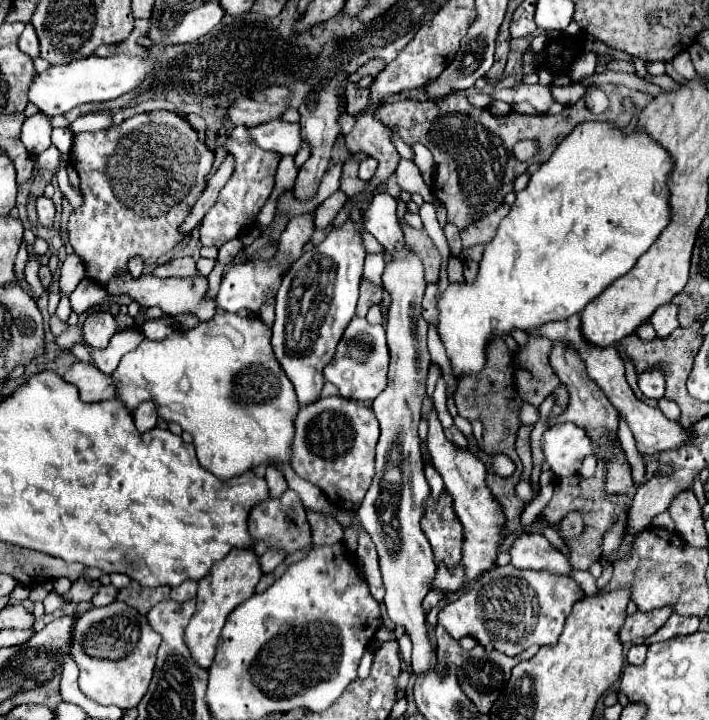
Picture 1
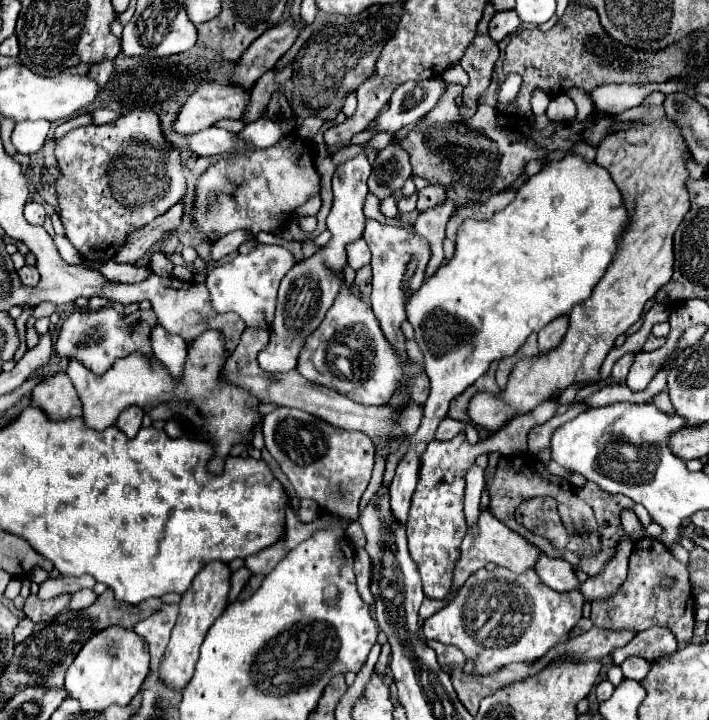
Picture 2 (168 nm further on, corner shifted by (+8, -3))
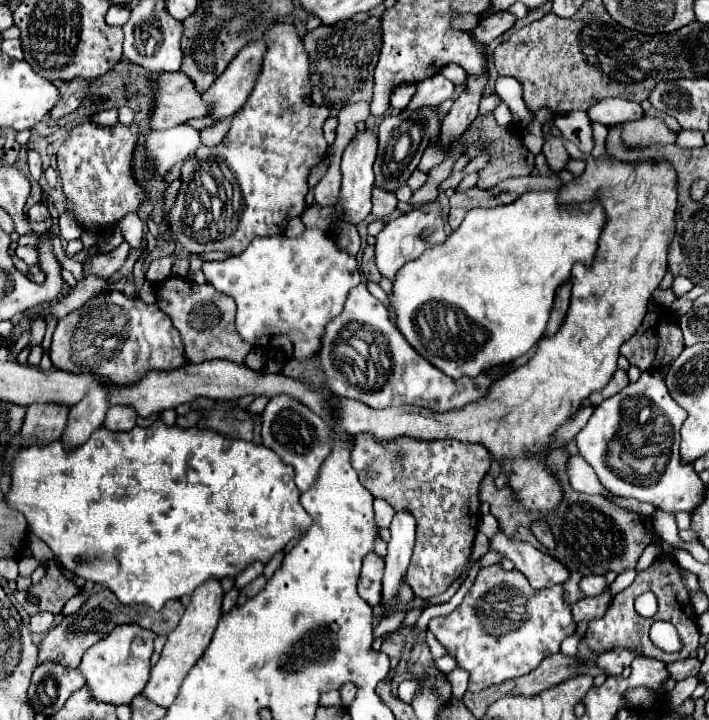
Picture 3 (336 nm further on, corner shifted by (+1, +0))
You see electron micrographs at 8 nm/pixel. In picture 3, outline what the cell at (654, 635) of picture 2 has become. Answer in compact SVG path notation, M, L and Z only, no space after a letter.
M624 647L612 649L608 653L598 655L596 657L596 665L602 667L608 675L620 675L624 671L624 667L628 667L634 661L634 657L638 657L638 653L640 653L638 649L636 651L624 649Z

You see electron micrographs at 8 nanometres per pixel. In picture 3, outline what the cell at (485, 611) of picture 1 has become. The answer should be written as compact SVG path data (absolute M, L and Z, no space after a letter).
M490 565L478 571L478 577L464 601L450 615L434 617L428 623L428 629L448 649L448 653L458 659L458 667L470 673L468 689L478 693L490 685L498 685L508 679L518 679L534 671L544 657L560 651L560 643L566 637L576 633L576 621L572 617L572 605L564 601L562 585L554 585L548 589L532 589L528 585L528 579L520 571L506 571L500 565Z

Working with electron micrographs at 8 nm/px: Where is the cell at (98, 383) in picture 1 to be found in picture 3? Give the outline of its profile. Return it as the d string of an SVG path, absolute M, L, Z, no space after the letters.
M32 403L28 405L22 425L22 445L50 443L62 437L68 423L70 407L56 403Z

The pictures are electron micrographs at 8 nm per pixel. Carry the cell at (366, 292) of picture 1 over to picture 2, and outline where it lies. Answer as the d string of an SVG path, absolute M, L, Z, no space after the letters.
M365 264L363 268L357 270L355 286L359 288L359 292L361 292L363 296L369 296L369 294L371 294L371 266L369 266L369 264Z

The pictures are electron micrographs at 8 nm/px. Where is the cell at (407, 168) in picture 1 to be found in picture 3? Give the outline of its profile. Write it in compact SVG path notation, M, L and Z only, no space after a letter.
M276 23L272 29L268 29L264 41L268 45L268 51L260 79L240 113L234 115L230 133L218 147L200 147L196 151L196 157L190 157L182 165L182 187L170 213L170 231L172 239L182 243L184 249L192 253L230 251L232 255L240 255L250 245L252 237L282 235L288 221L306 209L304 199L310 189L310 169L326 155L322 125L328 117L328 109L314 105L310 107L302 99L310 93L308 55L302 39L292 25Z

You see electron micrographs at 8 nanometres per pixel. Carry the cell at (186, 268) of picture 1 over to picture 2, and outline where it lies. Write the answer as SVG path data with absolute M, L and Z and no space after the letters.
M83 260L83 266L85 268L93 268L97 272L103 272L105 280L109 280L111 284L117 284L117 282L141 282L147 278L149 274L149 268L147 266L133 266L133 264L117 264L113 260L107 260L105 264L89 264L89 260L85 262Z

